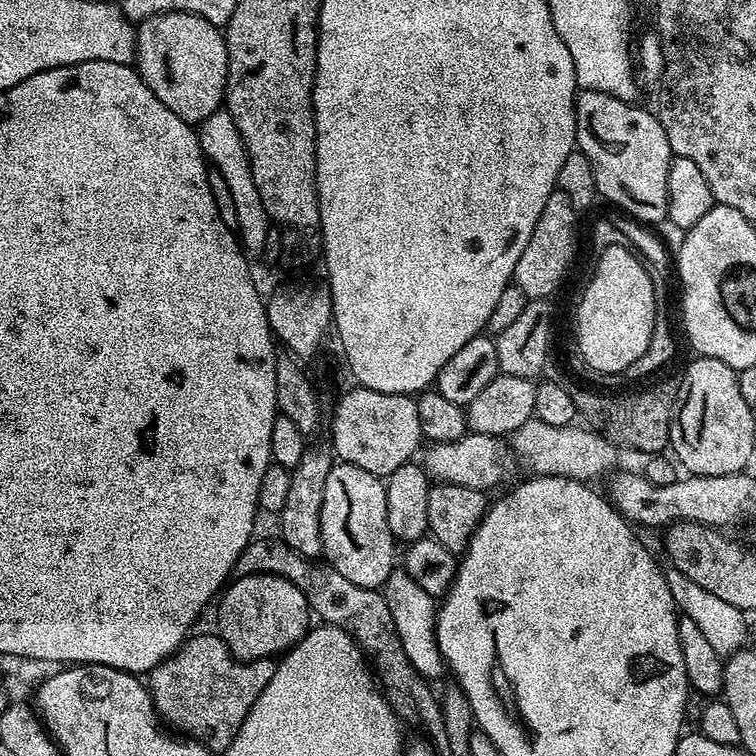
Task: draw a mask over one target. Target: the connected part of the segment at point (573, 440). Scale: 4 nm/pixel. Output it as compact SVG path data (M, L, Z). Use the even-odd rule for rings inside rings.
M535 418L526 421L510 436L510 447L519 458L519 467L521 464L522 467L529 468L529 473L538 476L565 476L581 482L596 482L592 480L598 479L603 472L611 473L617 467L616 445L587 426L576 427L575 423L550 426Z

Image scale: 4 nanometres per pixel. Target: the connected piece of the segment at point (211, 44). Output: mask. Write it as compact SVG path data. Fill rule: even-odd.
M162 12L141 21L136 31L137 72L167 109L191 124L199 124L219 111L228 85L229 58L223 31L219 25L189 12Z

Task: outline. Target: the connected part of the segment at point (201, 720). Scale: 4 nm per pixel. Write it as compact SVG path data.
M218 634L189 635L170 659L147 673L152 707L165 725L173 724L177 733L204 745L212 754L223 754L234 742L250 706L274 678L277 661L240 660Z

